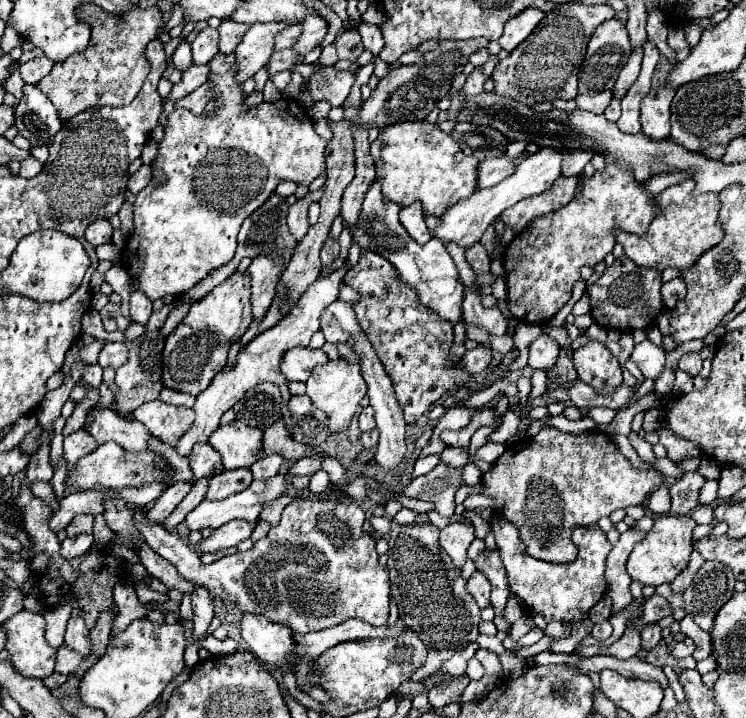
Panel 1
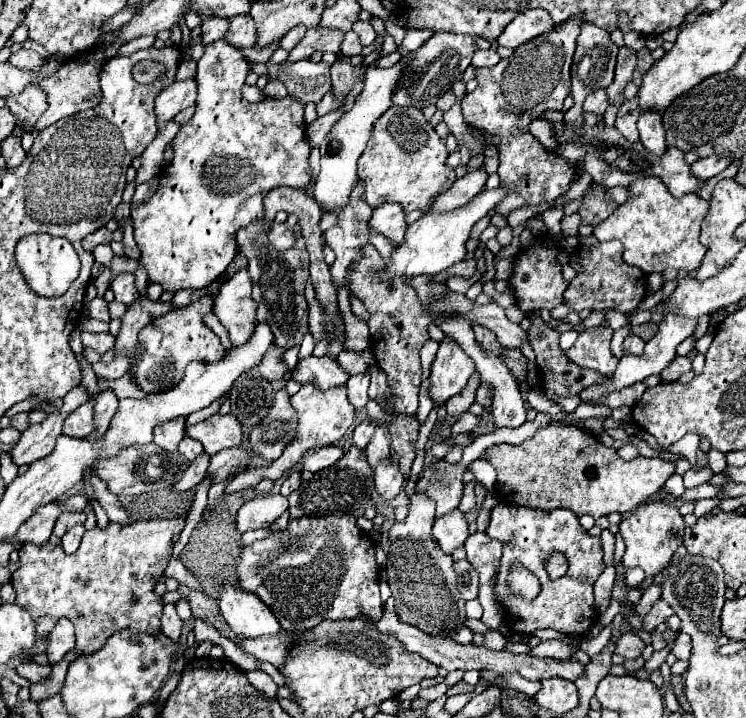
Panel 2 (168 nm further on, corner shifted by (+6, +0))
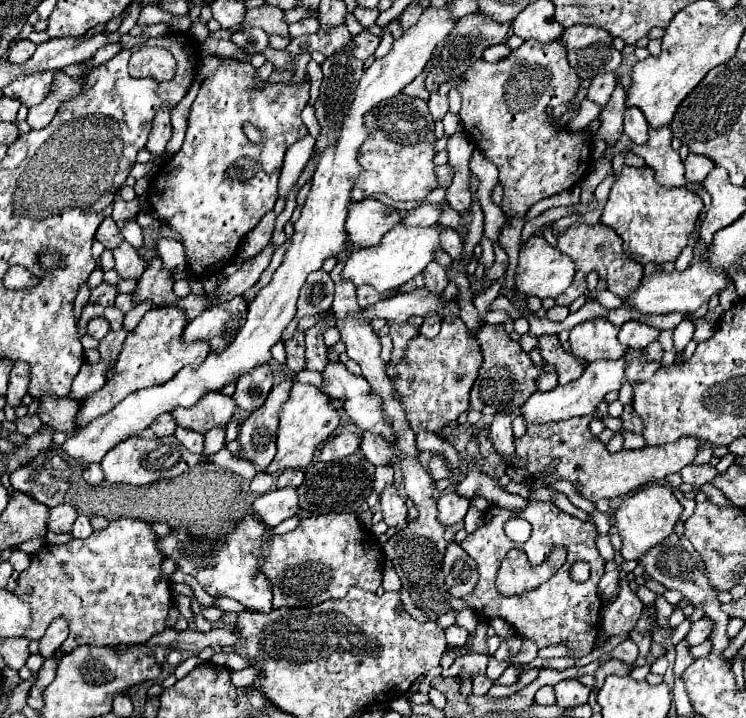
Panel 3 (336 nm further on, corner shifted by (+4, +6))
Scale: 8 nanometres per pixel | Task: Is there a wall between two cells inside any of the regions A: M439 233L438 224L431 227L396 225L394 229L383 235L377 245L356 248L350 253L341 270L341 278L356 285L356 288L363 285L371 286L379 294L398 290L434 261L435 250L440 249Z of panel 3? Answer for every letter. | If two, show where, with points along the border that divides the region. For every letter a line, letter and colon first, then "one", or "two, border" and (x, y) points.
A: one

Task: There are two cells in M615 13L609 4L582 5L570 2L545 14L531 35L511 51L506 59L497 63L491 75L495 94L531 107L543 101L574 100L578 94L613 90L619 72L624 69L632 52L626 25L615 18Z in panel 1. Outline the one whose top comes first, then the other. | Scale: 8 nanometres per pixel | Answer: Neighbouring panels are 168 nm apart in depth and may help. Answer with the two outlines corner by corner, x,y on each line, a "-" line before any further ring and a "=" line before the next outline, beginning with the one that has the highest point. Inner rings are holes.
570,2
545,14
531,35
511,51
506,59
497,63
491,75
495,94
530,107
543,101
574,100
578,95
578,73
591,34
598,25
615,18
615,13
609,4
582,5
=
611,18
595,28
589,39
588,50
578,73
578,94
587,94
604,90
613,90
619,72
624,69
631,56
631,44
626,25

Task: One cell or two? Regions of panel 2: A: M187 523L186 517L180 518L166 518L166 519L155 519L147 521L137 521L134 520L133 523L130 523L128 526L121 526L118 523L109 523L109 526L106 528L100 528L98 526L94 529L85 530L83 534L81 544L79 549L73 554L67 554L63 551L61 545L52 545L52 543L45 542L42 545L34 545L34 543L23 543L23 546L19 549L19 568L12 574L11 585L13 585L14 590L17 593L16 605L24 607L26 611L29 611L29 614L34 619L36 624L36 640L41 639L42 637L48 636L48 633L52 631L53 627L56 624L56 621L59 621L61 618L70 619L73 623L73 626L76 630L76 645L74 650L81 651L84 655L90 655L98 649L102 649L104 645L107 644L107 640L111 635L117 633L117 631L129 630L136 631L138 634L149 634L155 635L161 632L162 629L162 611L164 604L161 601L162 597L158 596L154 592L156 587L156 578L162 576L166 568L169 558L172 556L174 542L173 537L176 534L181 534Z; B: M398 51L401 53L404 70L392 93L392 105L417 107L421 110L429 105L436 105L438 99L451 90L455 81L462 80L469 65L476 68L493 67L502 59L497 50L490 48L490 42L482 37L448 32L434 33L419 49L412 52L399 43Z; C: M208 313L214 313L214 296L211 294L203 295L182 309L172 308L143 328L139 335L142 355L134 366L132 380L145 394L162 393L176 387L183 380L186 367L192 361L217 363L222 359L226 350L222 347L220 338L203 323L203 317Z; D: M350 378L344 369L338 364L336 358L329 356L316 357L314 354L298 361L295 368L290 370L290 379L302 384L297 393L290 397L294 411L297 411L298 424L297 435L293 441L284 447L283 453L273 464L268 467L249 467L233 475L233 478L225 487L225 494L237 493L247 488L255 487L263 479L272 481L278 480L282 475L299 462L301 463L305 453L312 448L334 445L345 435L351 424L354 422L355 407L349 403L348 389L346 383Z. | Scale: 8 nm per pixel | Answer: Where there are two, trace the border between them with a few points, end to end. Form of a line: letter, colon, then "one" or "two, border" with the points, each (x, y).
A: one
B: two, border (489, 48), (478, 49), (472, 55), (470, 64)
C: one
D: two, border (301, 383), (311, 381), (319, 389), (327, 389), (330, 386), (338, 385), (345, 386)

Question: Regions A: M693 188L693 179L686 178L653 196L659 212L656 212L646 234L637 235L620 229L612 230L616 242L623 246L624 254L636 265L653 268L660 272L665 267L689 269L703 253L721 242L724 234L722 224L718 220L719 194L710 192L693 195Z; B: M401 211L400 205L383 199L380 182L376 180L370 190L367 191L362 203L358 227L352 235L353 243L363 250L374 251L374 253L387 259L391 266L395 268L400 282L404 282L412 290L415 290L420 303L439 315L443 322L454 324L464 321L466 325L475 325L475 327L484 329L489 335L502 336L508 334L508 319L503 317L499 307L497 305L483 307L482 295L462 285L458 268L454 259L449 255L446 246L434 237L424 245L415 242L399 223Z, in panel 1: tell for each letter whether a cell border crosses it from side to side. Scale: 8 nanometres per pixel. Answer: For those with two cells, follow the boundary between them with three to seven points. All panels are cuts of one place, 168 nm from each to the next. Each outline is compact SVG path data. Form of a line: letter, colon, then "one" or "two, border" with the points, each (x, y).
A: one
B: two, border (465, 287), (461, 304), (464, 320)

